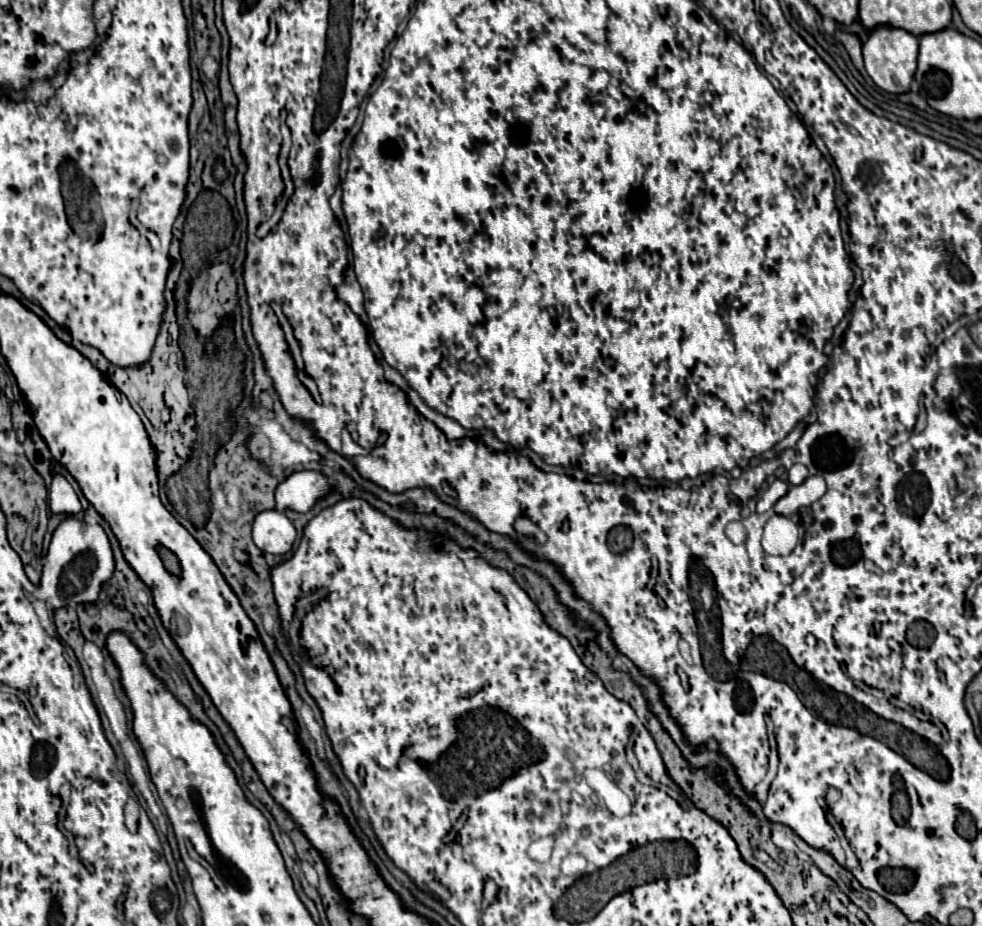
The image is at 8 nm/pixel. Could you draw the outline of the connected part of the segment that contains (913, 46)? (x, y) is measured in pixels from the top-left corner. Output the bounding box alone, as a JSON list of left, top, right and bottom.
[864,27,918,93]

